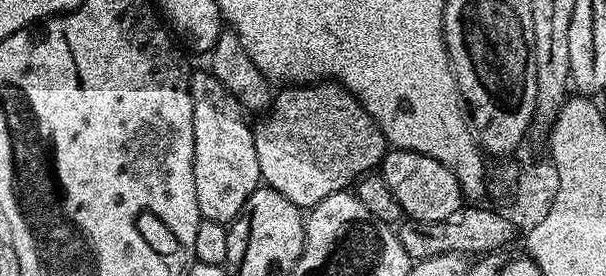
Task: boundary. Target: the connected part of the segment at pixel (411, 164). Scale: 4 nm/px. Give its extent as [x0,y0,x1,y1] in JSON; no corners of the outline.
[378,148,462,224]

